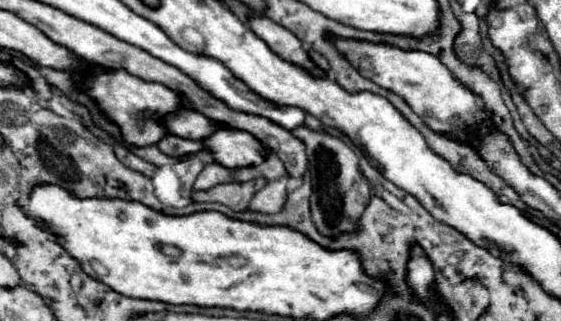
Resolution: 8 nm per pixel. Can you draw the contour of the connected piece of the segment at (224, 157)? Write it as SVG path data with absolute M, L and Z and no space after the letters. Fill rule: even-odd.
M219 128L211 138L205 140L207 148L213 152L213 156L217 158L217 162L225 168L251 168L261 164L261 156L265 156L265 146L255 138L249 136L249 132L241 132L241 130L223 130Z

